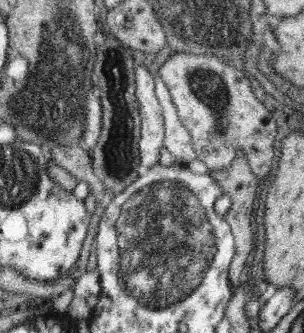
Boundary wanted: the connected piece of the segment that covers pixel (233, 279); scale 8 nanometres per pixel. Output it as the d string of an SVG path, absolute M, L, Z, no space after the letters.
M236 154L236 160L226 168L226 170L210 170L211 175L222 187L223 194L230 196L231 207L228 213L225 214L225 219L230 225L234 240L235 240L235 254L233 255L232 262L230 263L229 282L235 288L240 285L240 276L250 265L251 255L254 252L254 233L252 230L254 221L252 220L252 212L254 212L254 192L256 198L261 188L259 179L252 174L252 170L248 166L248 158L244 154Z

